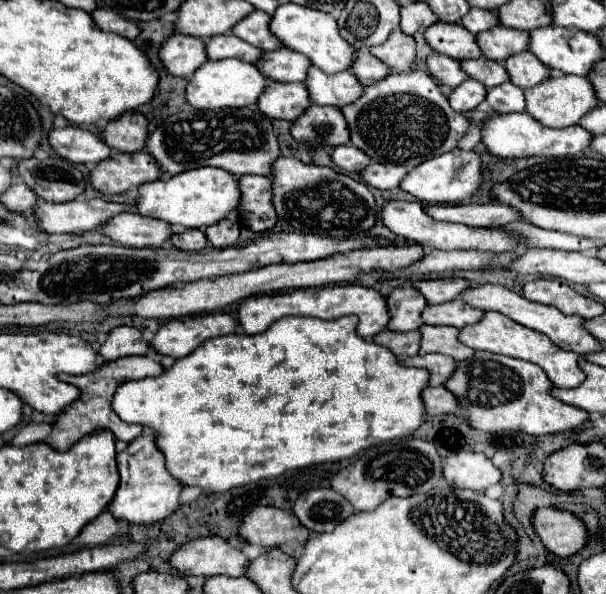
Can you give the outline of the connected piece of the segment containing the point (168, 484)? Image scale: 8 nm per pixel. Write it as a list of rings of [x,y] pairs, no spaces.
[[[147,433],[135,439],[123,453],[117,455],[117,467],[121,481],[115,491],[115,497],[107,505],[107,511],[111,511],[115,519],[147,525],[163,521],[175,511],[175,507],[179,507],[179,493],[183,487],[179,487],[179,483],[175,483],[175,479],[167,475],[167,467],[163,467],[163,457],[155,447],[155,435]]]

